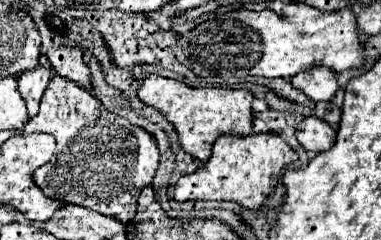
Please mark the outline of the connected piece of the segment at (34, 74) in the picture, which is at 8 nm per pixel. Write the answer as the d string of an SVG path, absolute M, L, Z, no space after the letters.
M37 64L35 68L31 68L19 76L19 92L21 92L23 100L27 102L29 116L35 116L35 112L39 108L39 100L45 92L49 80L51 80L51 68L43 66L43 64Z

